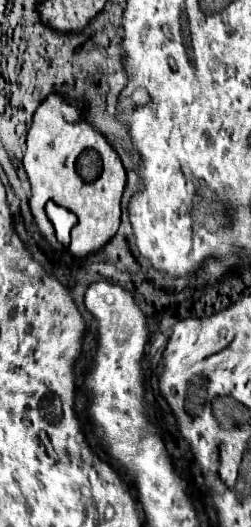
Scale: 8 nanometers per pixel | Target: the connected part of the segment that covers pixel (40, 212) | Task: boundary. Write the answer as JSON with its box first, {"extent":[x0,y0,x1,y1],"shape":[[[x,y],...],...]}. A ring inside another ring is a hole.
{"extent":[24,92,126,256],"shape":[[[60,92],[48,94],[34,112],[26,146],[24,168],[32,186],[30,208],[40,232],[52,232],[46,204],[54,200],[78,216],[78,226],[70,232],[70,252],[76,256],[98,252],[120,226],[120,200],[126,186],[126,172],[116,150],[104,134],[86,122],[82,108],[68,102]]]}

